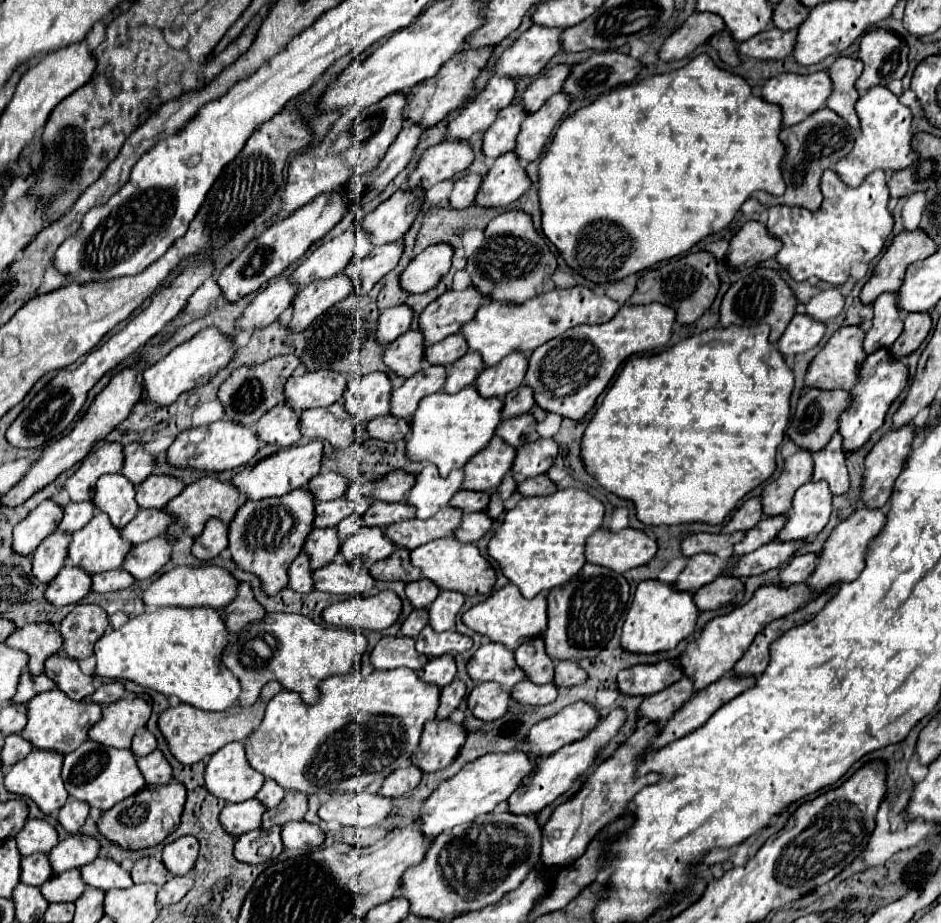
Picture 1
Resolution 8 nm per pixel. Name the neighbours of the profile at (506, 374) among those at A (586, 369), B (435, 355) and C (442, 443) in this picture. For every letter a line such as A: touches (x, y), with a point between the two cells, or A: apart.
A: touches (527, 368)
B: apart
C: touches (485, 396)

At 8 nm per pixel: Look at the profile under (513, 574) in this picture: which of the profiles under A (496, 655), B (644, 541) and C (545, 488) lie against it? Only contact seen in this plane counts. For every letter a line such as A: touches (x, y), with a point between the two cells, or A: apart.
A: apart
B: touches (586, 543)
C: touches (540, 495)

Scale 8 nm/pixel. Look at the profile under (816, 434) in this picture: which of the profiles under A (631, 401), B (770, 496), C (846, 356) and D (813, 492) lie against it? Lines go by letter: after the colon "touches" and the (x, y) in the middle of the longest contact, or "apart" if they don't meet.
A: touches (788, 424)
B: touches (806, 448)
C: touches (829, 389)
D: apart

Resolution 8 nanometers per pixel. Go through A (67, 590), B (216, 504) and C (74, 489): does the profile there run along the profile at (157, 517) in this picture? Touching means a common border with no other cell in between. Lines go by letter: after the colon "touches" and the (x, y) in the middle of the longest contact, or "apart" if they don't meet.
A: apart
B: touches (171, 515)
C: apart

